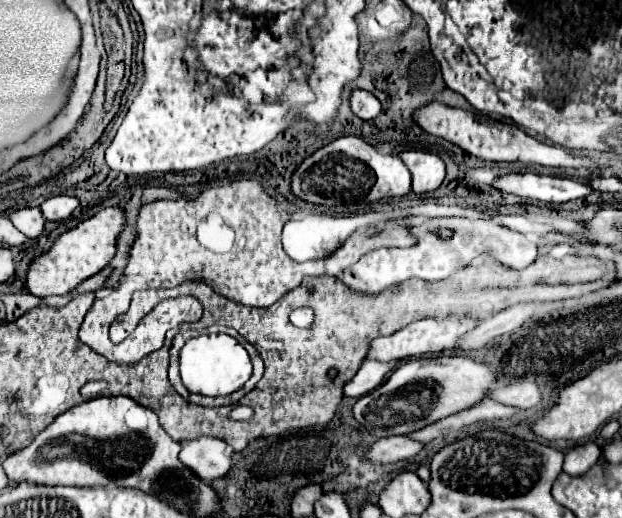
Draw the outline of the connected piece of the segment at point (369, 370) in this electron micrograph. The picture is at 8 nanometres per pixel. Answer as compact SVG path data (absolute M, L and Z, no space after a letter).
M365 360L361 364L361 368L357 370L357 374L351 378L351 382L345 384L345 396L351 396L351 398L361 398L365 394L369 394L371 390L375 390L383 376L387 372L391 372L395 368L395 364L379 364L375 360Z

